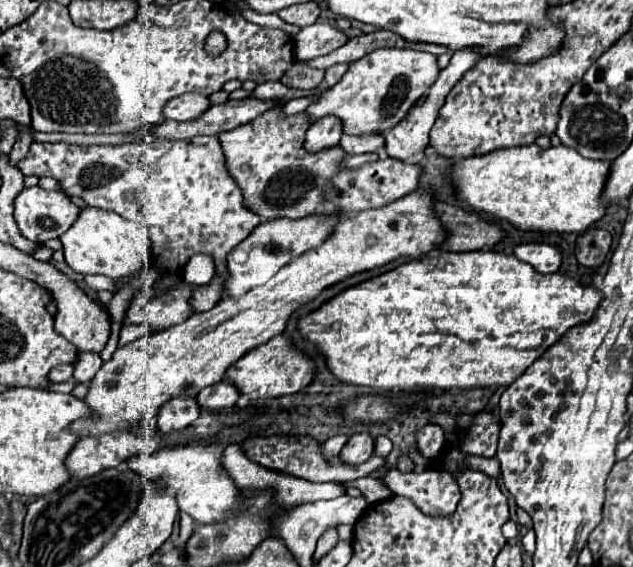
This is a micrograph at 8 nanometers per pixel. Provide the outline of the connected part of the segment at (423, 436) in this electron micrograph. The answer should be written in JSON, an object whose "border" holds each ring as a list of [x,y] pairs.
{"border":[[[427,424],[417,432],[418,449],[427,459],[435,459],[444,447],[444,430],[439,425]]]}

